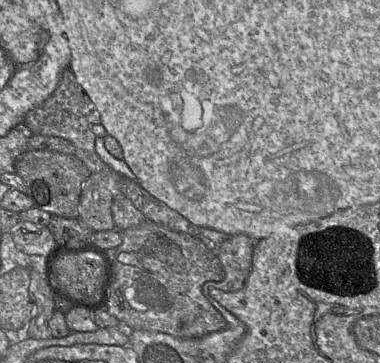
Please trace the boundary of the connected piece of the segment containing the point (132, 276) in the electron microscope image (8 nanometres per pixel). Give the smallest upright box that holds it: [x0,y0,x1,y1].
[105,220,227,338]

